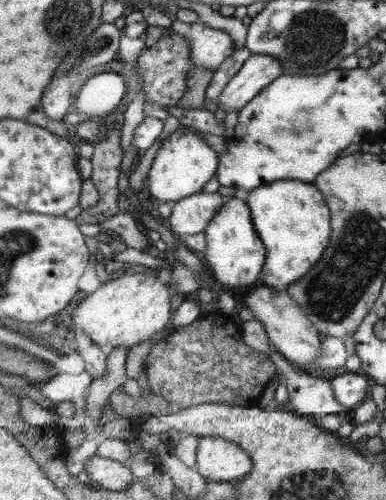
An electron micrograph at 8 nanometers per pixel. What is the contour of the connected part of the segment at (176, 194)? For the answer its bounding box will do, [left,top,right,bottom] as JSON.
[148,127,219,202]

